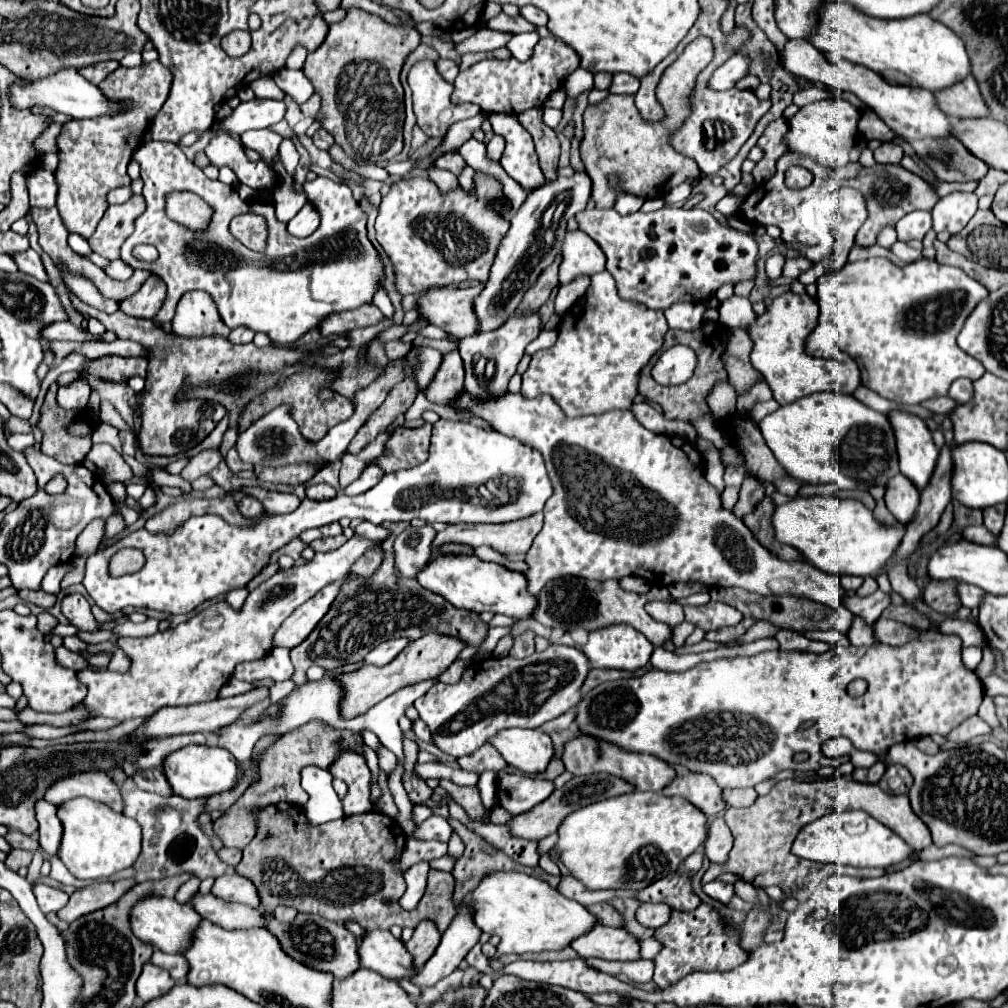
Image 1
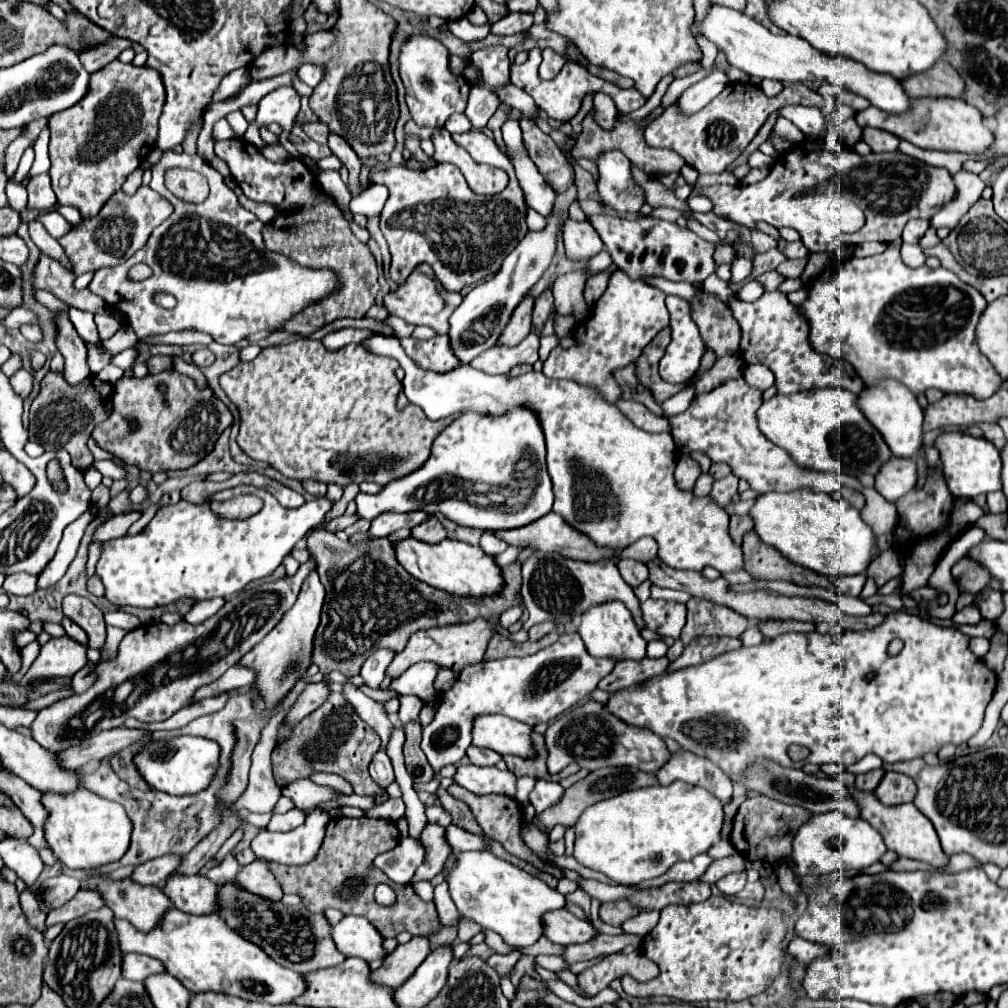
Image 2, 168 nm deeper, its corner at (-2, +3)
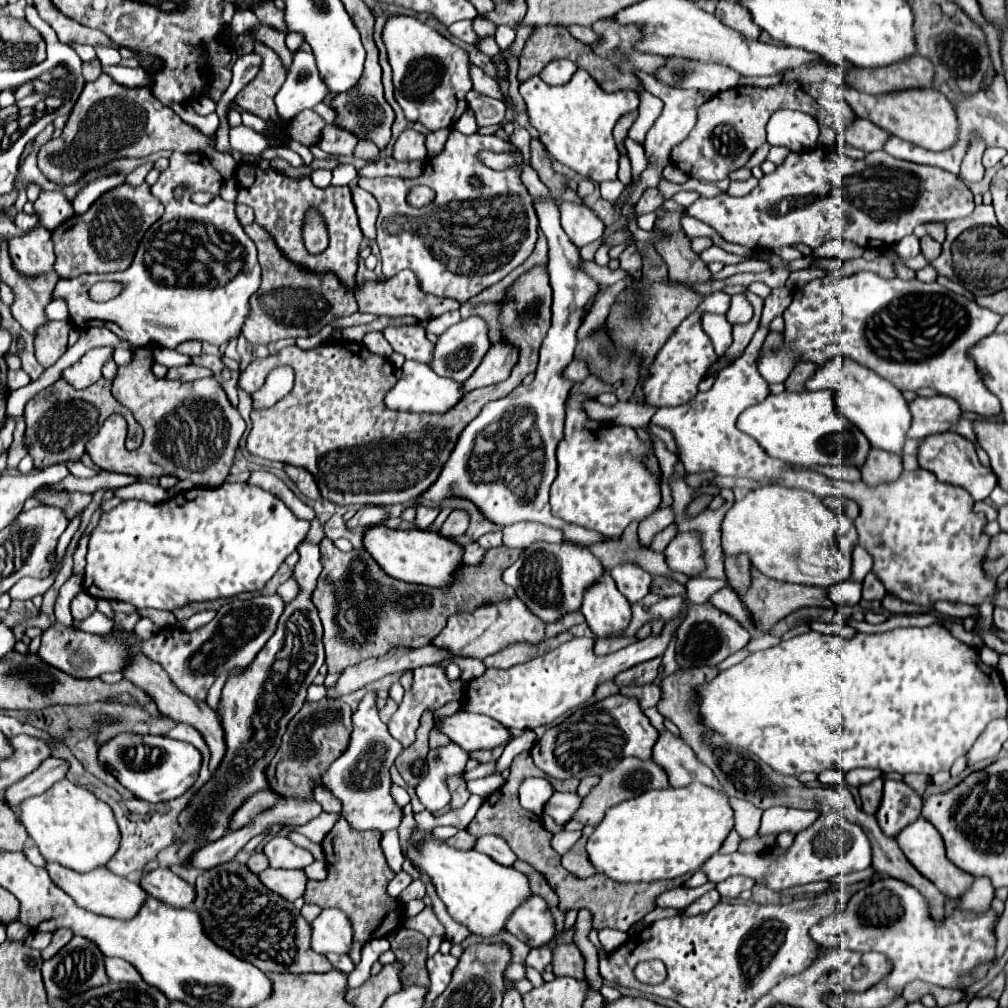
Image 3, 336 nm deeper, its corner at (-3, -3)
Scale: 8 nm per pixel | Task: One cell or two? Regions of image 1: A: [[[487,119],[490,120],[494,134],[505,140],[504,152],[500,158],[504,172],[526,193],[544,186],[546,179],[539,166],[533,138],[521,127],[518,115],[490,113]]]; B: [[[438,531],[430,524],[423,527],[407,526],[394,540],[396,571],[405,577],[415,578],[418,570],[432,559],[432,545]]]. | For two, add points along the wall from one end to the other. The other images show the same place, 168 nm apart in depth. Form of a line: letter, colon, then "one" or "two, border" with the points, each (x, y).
A: one
B: one

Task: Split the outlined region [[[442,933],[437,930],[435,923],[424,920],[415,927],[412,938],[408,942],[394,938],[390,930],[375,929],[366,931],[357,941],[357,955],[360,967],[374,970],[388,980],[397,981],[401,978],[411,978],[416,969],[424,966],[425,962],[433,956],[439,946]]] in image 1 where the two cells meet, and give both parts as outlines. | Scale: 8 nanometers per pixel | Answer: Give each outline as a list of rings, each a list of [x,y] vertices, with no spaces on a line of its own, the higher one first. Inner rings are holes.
[[[424,920],[415,927],[412,938],[404,942],[405,949],[413,961],[413,969],[419,969],[433,956],[439,946],[442,933],[437,930],[435,923]]]
[[[390,930],[366,931],[357,941],[357,955],[360,967],[374,970],[388,980],[409,979],[416,973],[404,941],[394,938]]]

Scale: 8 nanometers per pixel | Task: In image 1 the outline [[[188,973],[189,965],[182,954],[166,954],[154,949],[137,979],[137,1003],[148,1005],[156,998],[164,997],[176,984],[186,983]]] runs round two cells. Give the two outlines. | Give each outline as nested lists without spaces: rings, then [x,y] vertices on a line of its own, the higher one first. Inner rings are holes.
[[[154,949],[151,959],[148,961],[154,966],[167,970],[176,984],[186,983],[189,965],[187,965],[187,961],[182,954],[166,954],[161,952],[161,950]]]
[[[148,961],[144,964],[141,975],[137,979],[137,1003],[148,1005],[149,1002],[156,1001],[156,998],[164,997],[164,994],[168,994],[175,985],[176,982],[167,970],[154,966]]]

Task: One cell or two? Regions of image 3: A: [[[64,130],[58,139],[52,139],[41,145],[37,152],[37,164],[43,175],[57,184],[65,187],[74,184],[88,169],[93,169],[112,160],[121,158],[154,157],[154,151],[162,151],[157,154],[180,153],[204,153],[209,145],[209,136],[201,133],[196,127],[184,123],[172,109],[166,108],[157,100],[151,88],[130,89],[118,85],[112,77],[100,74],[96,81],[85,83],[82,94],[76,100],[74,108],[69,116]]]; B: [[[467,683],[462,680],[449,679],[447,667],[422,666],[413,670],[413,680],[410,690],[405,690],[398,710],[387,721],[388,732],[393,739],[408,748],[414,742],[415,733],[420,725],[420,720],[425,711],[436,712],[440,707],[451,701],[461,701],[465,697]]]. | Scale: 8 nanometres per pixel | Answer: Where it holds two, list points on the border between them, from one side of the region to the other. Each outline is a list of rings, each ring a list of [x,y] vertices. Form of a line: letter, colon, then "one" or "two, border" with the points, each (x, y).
A: one
B: one

